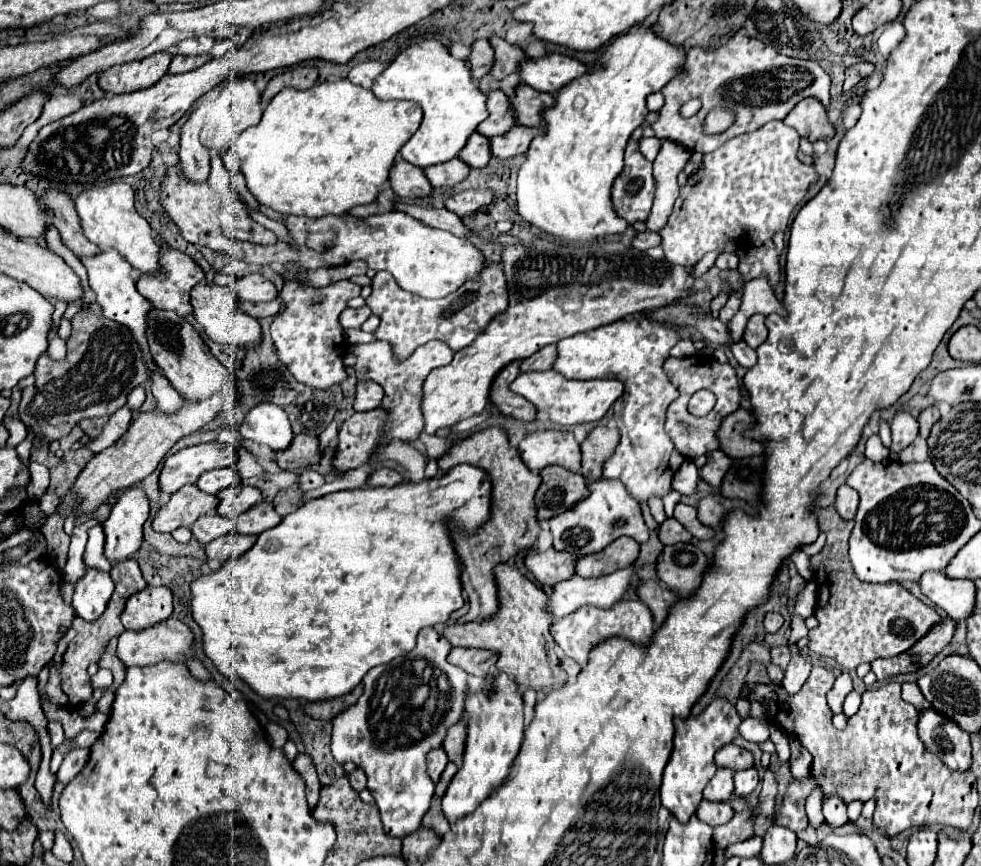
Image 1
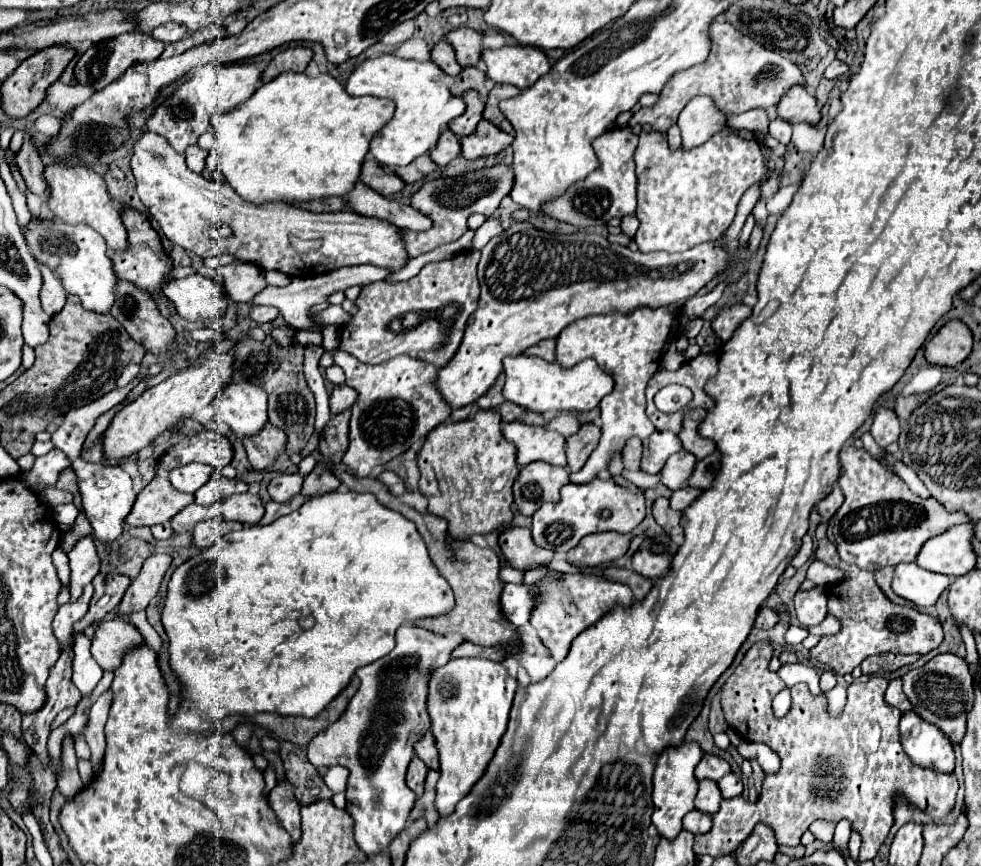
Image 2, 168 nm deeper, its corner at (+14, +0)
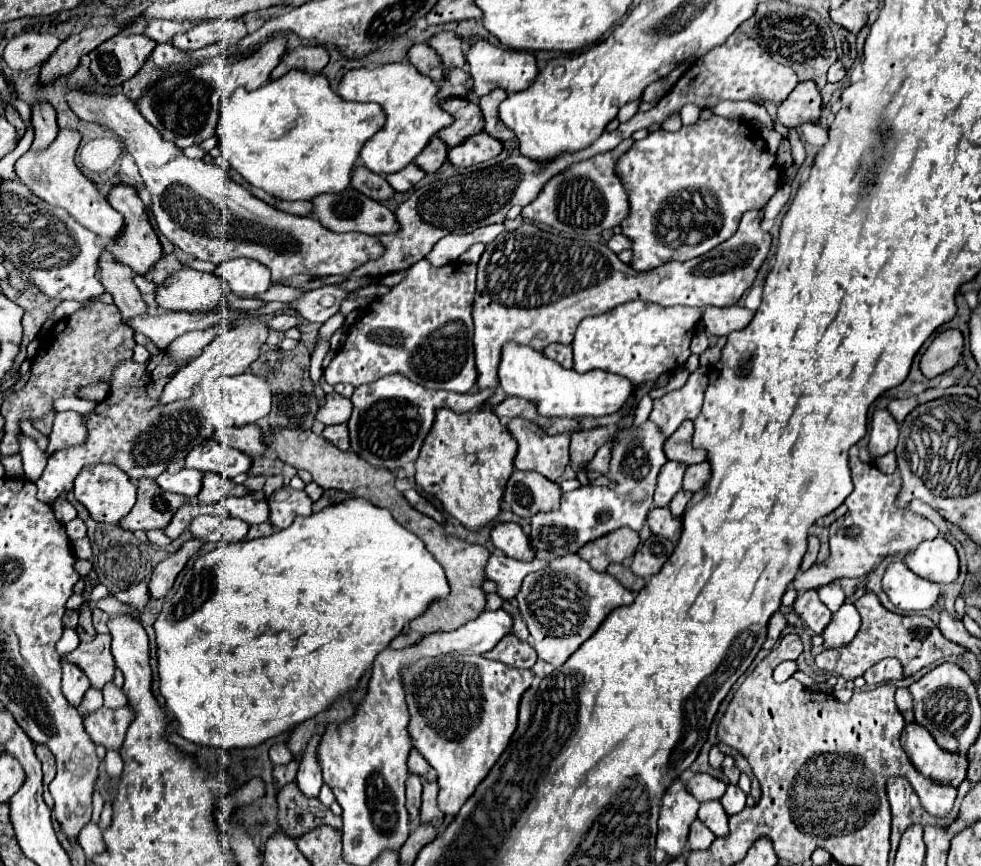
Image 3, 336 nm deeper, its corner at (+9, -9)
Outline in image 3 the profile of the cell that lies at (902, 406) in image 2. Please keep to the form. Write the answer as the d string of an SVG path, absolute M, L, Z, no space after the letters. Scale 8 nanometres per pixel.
M911 395L911 397L907 397L907 399L893 399L893 401L887 405L887 409L889 409L889 413L891 413L897 421L901 421L901 419L905 419L905 415L909 415L909 411L913 411L913 407L917 407L917 405L921 405L921 399L919 399L917 395Z

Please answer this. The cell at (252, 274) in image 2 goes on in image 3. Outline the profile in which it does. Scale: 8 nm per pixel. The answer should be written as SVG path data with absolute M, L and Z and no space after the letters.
M229 259L227 263L221 263L215 271L237 297L253 297L257 293L263 293L271 285L271 273L265 265L253 261L253 259Z

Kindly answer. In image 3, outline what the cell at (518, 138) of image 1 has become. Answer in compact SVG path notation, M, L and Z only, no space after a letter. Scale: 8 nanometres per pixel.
M477 133L471 135L469 139L465 139L461 145L447 149L447 161L453 163L455 167L469 167L469 165L477 165L481 161L493 159L503 151L501 141L493 139L491 135Z

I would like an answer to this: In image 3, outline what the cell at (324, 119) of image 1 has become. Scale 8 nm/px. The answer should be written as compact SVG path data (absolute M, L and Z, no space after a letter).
M293 69L255 91L239 87L221 107L217 137L223 157L249 185L259 187L277 199L311 201L321 193L339 193L349 187L351 171L361 147L383 127L383 123L385 113L375 103L345 101L331 91L329 81L321 73Z

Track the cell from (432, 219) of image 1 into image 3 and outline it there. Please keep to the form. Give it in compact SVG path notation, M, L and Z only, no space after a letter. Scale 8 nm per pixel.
M347 187L341 193L319 195L319 197L311 199L311 203L313 203L311 213L317 217L317 221L321 221L323 227L327 227L329 231L335 231L335 233L357 231L357 233L365 233L365 235L381 235L381 233L393 233L399 229L399 223L395 221L393 213L387 207L361 195L359 191L355 191L351 187Z

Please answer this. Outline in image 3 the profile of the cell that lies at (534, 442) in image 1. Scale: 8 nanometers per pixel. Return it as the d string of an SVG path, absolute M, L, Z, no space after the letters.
M513 417L507 423L519 443L515 469L537 471L549 481L559 481L569 465L569 433L547 435L535 421Z

